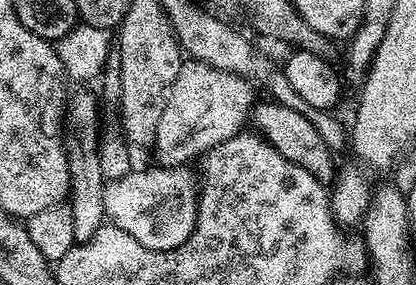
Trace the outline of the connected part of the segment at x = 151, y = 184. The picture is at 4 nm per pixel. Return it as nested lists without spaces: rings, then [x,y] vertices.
[[[155,164],[151,170],[134,168],[123,178],[105,183],[103,208],[105,217],[119,226],[132,240],[140,240],[144,248],[175,250],[189,242],[198,219],[199,194],[162,194],[170,188],[170,167]]]

